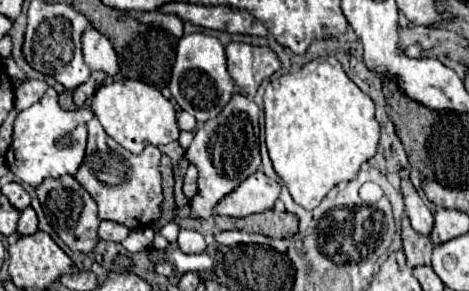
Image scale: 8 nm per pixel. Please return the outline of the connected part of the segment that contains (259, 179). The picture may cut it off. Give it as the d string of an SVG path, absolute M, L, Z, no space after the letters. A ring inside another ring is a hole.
M262 171L252 173L246 177L234 191L224 195L214 211L218 215L228 217L248 217L252 213L262 213L266 209L274 207L274 201L280 195L280 185L266 177Z

